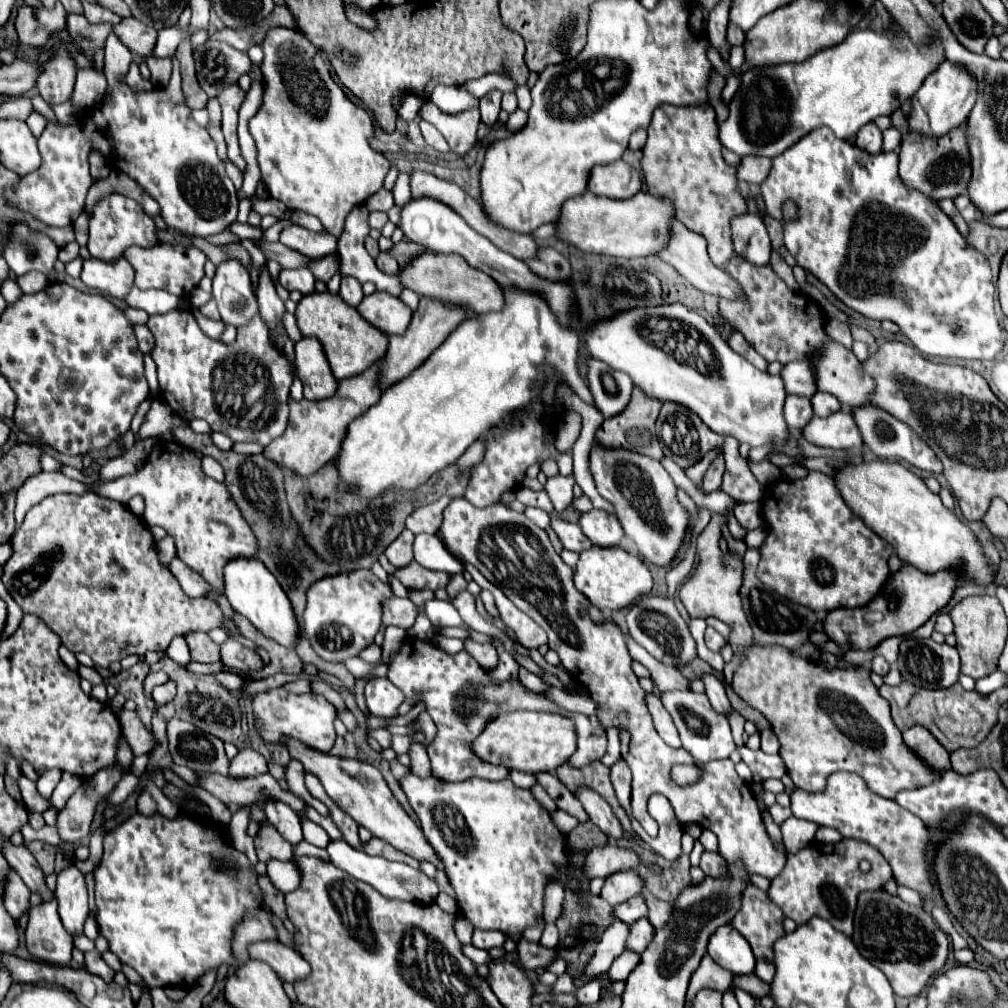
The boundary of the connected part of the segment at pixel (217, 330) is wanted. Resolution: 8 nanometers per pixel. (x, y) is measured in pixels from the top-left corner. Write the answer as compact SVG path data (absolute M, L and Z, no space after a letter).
M195 309L195 311L191 311L191 313L193 313L195 321L199 321L199 325L201 325L201 331L203 331L207 337L211 337L211 339L217 339L217 337L221 335L221 331L223 331L223 321L211 321L211 319L203 317L199 309Z

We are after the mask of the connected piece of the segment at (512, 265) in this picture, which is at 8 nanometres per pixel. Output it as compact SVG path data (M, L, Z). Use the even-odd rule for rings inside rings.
M419 197L419 199L411 199L411 201L403 203L401 211L399 211L397 227L403 231L403 235L409 241L413 241L417 245L423 245L425 249L461 255L471 267L487 273L499 285L517 285L517 287L541 291L545 295L545 299L549 301L551 309L557 313L557 317L561 321L569 319L569 307L571 307L569 305L571 303L571 297L569 297L571 287L569 285L551 283L551 281L541 279L539 275L531 273L531 269L523 261L515 259L513 255L507 255L505 251L495 247L487 237L483 237L477 231L473 231L471 227L467 227L467 223L463 223L463 219L459 219L459 215L455 215L455 211L451 211L451 207L447 207L445 203L439 203L437 199L431 199L431 197Z

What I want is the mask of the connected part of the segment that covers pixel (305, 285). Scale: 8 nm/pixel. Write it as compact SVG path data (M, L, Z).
M307 267L283 269L279 275L279 281L287 291L297 289L301 295L309 295L315 291L315 277Z

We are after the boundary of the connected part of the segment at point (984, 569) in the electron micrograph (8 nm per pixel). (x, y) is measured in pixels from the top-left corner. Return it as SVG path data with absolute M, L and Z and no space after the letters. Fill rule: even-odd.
M887 461L845 463L835 469L833 479L851 511L855 511L869 529L891 543L901 561L911 563L925 573L935 573L959 565L963 559L965 577L973 579L977 585L993 585L993 569L989 567L983 547L973 531L953 511L945 509L939 495L931 493L923 479L903 465Z

